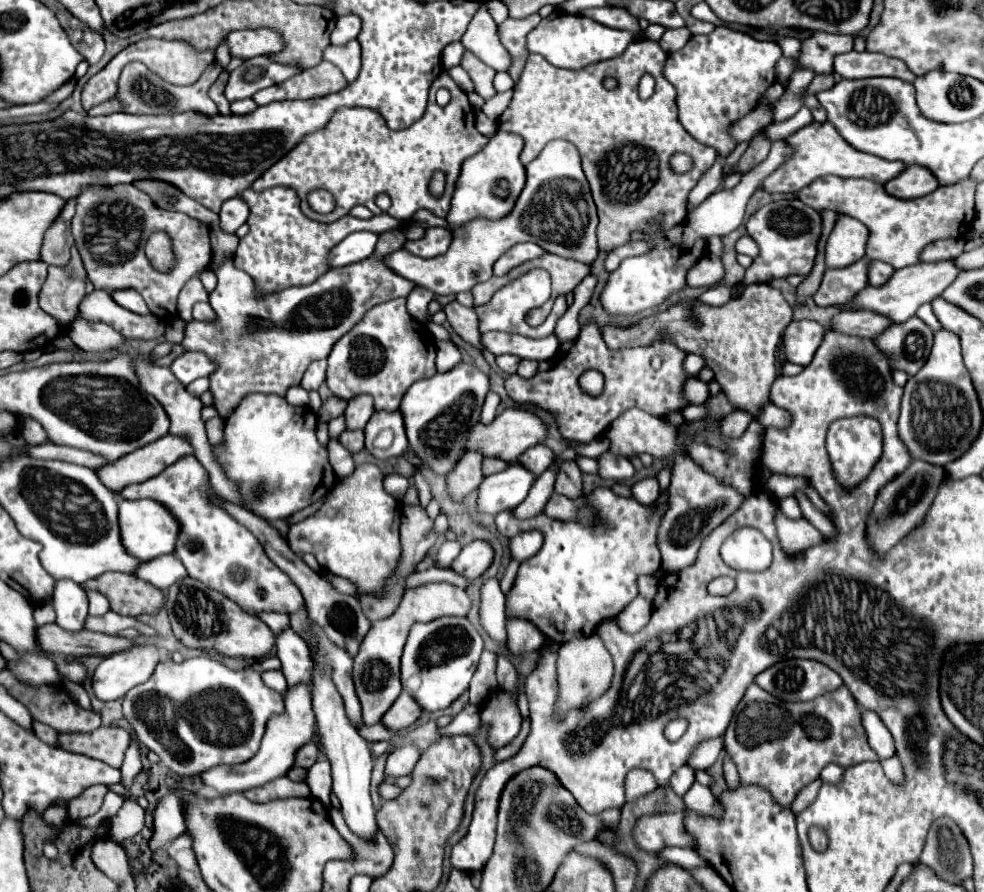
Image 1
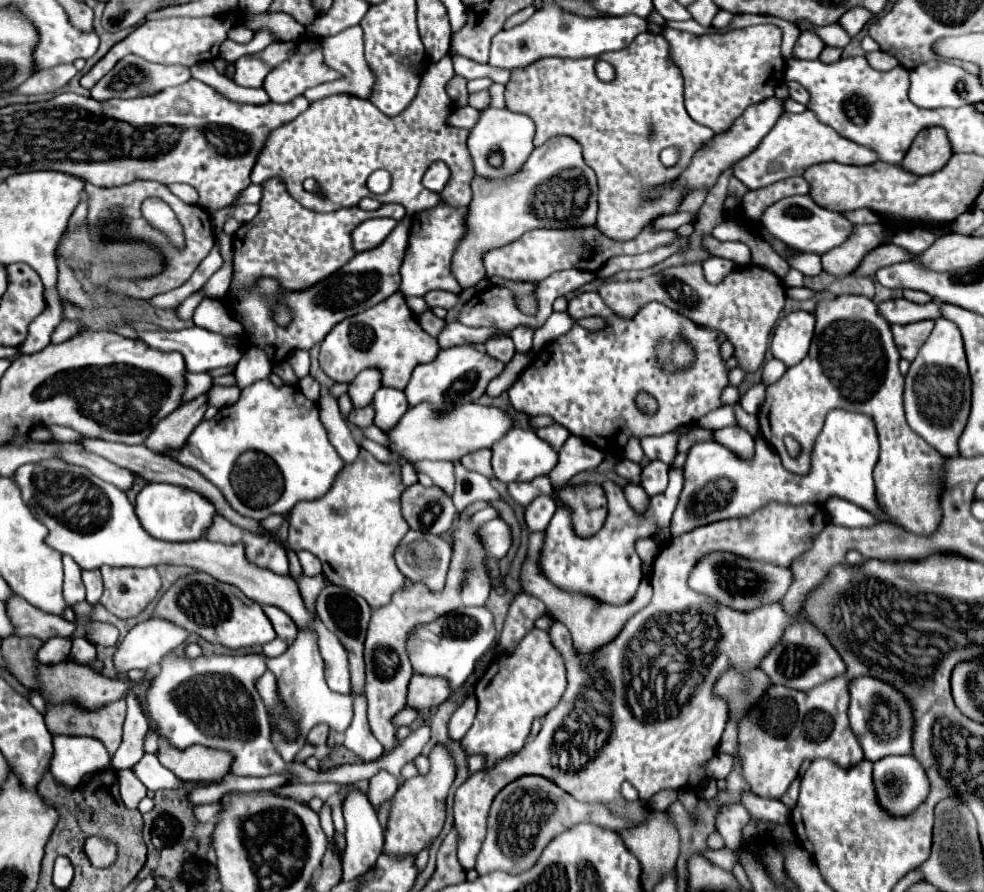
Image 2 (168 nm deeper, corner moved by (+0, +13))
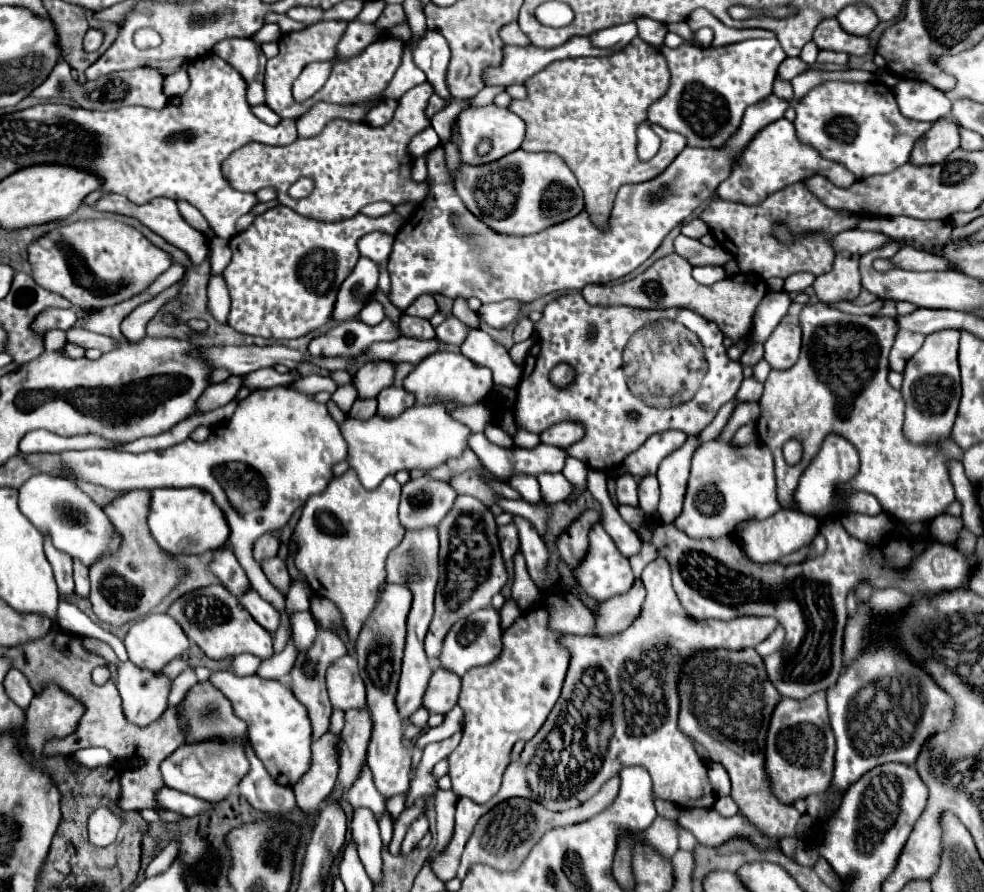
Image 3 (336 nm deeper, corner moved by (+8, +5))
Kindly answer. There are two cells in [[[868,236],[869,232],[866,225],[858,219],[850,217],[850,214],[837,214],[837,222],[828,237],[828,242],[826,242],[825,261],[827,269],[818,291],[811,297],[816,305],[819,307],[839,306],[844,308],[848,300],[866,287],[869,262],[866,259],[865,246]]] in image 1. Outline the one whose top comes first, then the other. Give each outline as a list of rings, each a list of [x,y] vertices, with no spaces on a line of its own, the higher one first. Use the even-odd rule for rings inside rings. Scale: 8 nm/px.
[[[837,214],[837,222],[826,242],[826,267],[845,268],[866,258],[868,236],[866,225],[858,219],[850,214]]]
[[[868,259],[855,261],[845,268],[827,268],[812,300],[819,307],[844,308],[848,300],[868,284]]]

